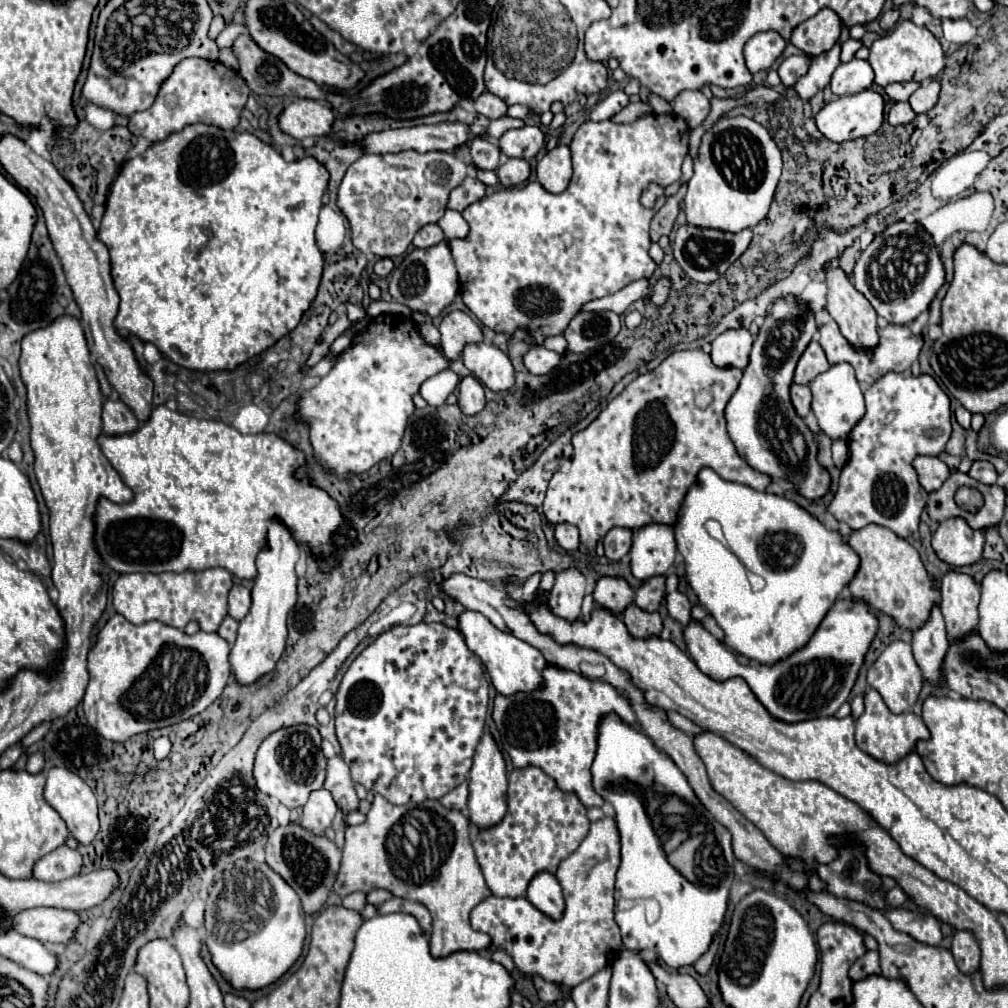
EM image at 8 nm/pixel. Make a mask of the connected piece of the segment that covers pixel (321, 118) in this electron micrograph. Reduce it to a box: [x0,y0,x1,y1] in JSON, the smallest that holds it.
[280,100,334,138]

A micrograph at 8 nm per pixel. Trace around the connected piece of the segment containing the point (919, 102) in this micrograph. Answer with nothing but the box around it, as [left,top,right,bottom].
[910,80,940,114]

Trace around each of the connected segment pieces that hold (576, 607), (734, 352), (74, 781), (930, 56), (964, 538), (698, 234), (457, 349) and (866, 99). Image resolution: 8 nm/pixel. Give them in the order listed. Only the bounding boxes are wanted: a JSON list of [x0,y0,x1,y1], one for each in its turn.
[[548,568,594,620],[712,328,752,368],[44,768,100,844],[868,20,944,86],[932,516,986,566],[674,226,752,284],[440,310,482,360],[816,88,884,142]]

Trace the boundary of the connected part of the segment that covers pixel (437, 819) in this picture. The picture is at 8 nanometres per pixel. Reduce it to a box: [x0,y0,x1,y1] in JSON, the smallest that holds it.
[334,794,490,958]

